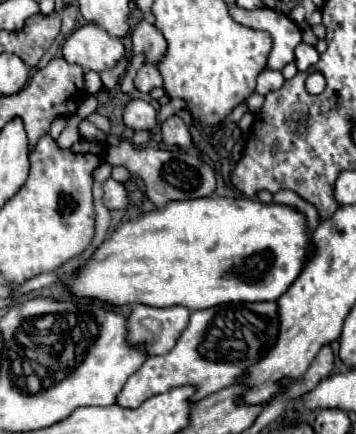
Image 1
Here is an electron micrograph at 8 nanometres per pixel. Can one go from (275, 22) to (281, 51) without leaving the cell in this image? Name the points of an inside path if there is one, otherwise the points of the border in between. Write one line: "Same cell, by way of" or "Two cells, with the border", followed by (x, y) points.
Same cell, by way of (280, 36)

